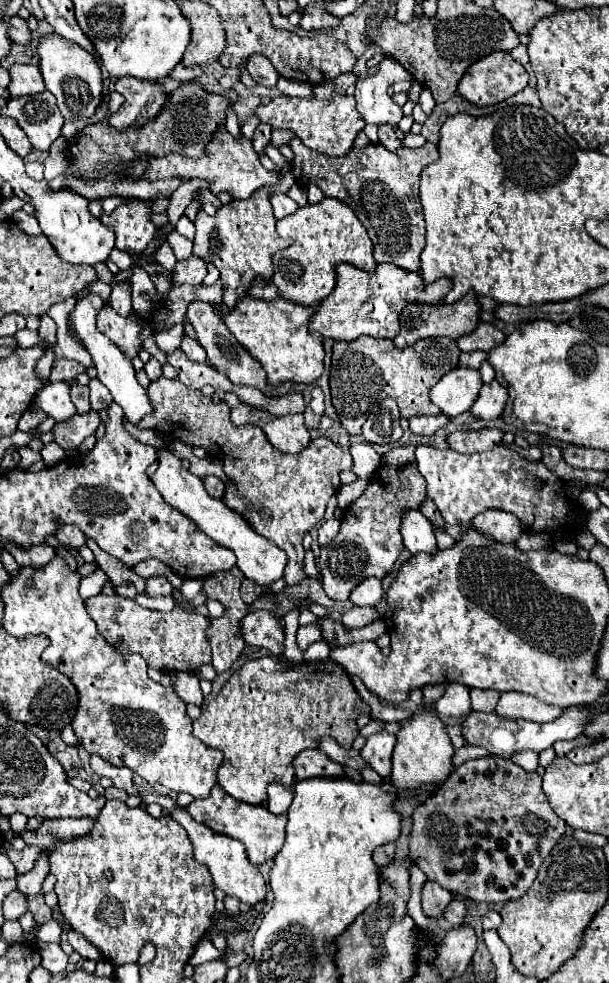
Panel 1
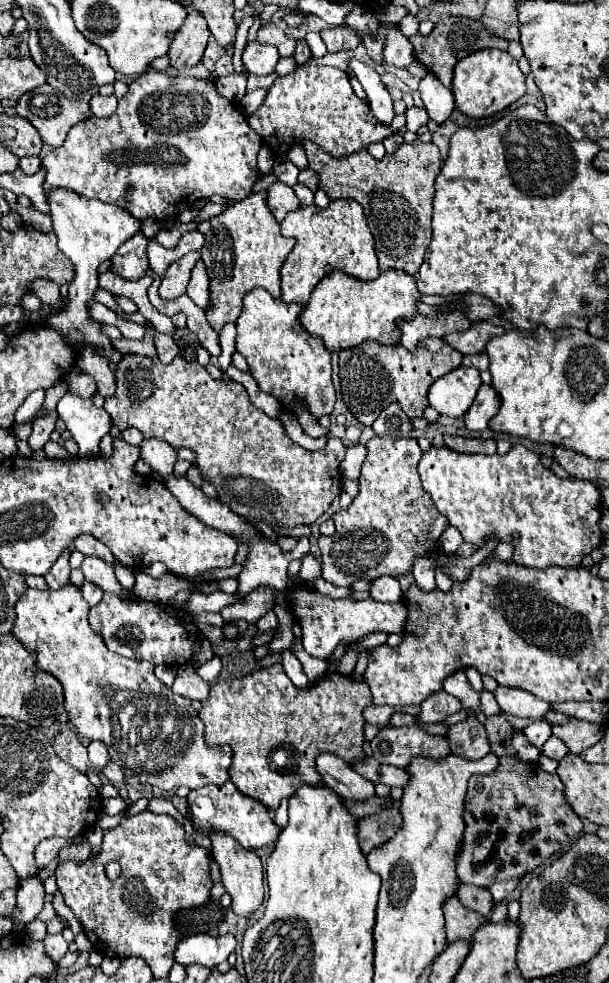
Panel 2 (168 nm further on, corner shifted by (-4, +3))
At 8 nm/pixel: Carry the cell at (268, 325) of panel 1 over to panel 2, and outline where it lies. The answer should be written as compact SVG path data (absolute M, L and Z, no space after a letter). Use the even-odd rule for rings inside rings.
M251 290L245 298L243 298L243 312L241 316L237 318L235 326L237 326L237 352L247 360L249 368L251 368L251 376L257 380L259 388L279 400L293 400L293 398L303 398L307 404L309 404L309 410L313 416L321 418L323 414L331 414L333 410L333 404L335 404L335 390L333 390L333 384L331 384L331 352L327 352L327 348L323 348L323 340L319 338L313 338L301 324L299 324L299 316L301 316L301 310L303 310L303 304L287 304L283 302L281 298L273 298L267 290Z

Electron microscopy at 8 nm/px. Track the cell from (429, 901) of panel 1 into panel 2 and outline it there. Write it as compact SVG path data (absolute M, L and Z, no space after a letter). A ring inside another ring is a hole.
M449 896L443 902L443 916L445 916L445 930L447 930L449 942L461 940L461 938L471 940L473 932L485 922L483 916L463 908L455 896Z

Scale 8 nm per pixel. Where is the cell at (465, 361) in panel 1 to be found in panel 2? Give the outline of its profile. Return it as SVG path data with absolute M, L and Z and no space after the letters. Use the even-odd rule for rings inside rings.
M485 352L463 356L463 366L473 366L477 370L487 370L489 368L489 358L487 358Z

